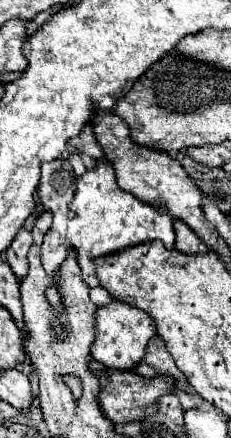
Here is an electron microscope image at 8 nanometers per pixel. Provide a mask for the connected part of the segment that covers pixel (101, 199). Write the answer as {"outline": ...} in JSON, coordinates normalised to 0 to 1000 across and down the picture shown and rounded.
{"outline":[[[420,368],[411,381],[377,386],[333,409],[333,441],[307,459],[307,477],[333,495],[299,500],[290,518],[290,559],[333,573],[342,610],[359,623],[359,642],[385,655],[420,655],[429,642],[411,632],[411,610],[394,591],[472,582],[489,573],[524,573],[541,564],[697,546],[714,564],[749,564],[758,532],[749,532],[749,500],[697,473],[662,473],[584,445],[532,436],[498,413],[498,386],[481,372]]]}

